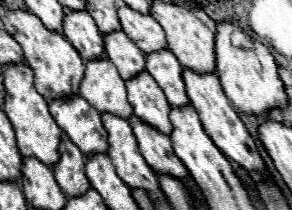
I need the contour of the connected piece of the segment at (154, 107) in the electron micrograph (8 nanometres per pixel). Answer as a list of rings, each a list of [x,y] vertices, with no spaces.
[[[140,72],[134,80],[126,82],[128,88],[128,102],[134,108],[134,116],[160,130],[162,134],[172,132],[172,122],[168,122],[168,110],[170,104],[164,98],[164,92],[160,86],[156,86],[156,80],[148,72]]]

